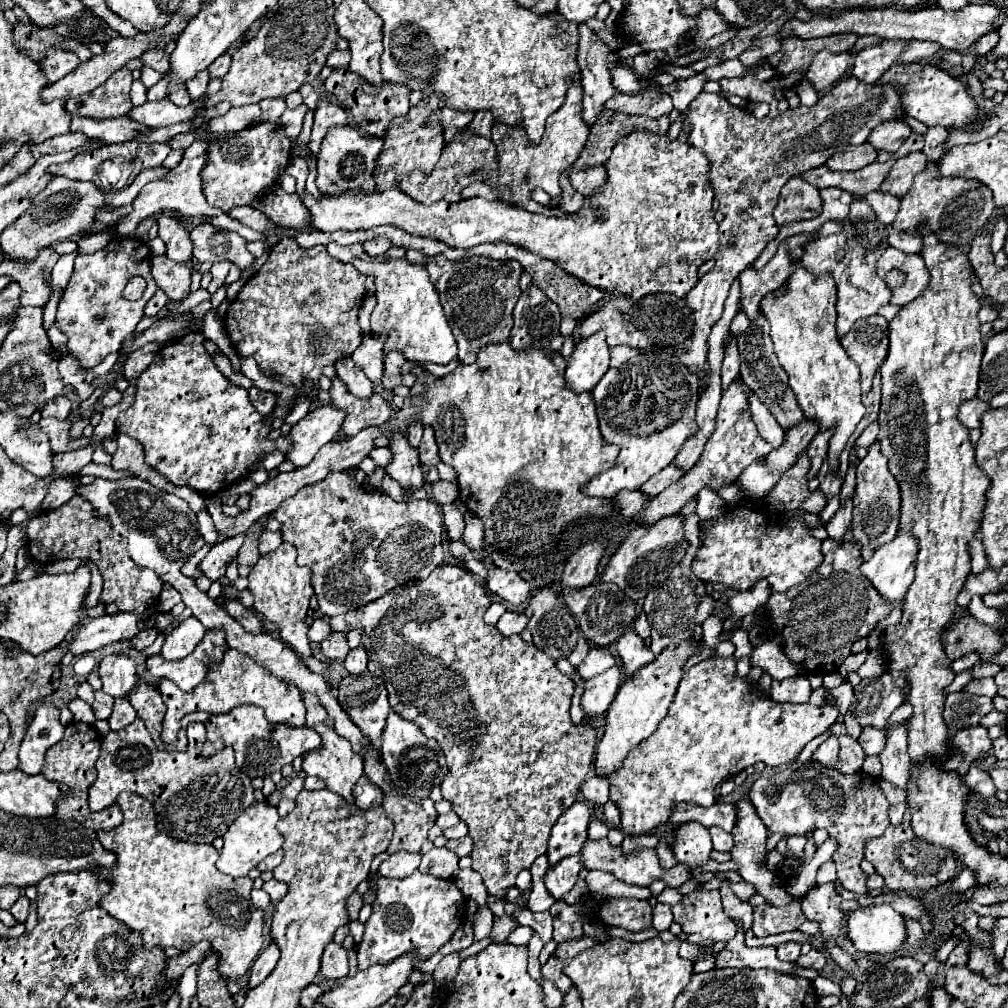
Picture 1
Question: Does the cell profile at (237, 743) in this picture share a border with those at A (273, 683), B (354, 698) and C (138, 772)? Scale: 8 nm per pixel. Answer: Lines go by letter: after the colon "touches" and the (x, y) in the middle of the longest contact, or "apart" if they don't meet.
A: touches (263, 714)
B: apart
C: touches (233, 756)

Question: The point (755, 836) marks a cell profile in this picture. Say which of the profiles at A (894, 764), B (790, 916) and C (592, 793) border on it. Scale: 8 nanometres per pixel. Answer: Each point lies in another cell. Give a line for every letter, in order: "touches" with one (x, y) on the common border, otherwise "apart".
A: apart
B: touches (779, 905)
C: apart

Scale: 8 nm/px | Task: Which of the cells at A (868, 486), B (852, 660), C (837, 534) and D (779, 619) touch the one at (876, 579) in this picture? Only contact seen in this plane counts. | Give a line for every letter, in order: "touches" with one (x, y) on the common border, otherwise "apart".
A: touches (887, 541)
B: apart
C: apart
D: touches (877, 592)

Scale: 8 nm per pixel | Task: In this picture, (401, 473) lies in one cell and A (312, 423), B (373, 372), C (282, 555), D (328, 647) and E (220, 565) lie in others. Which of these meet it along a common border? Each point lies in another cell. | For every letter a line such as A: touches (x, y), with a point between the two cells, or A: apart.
A: apart
B: apart
C: apart
D: apart
E: apart

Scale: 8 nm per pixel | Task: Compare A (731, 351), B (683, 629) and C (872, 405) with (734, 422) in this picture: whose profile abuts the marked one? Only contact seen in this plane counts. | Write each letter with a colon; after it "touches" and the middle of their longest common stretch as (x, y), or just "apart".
A: touches (731, 381)
B: touches (686, 503)
C: apart

